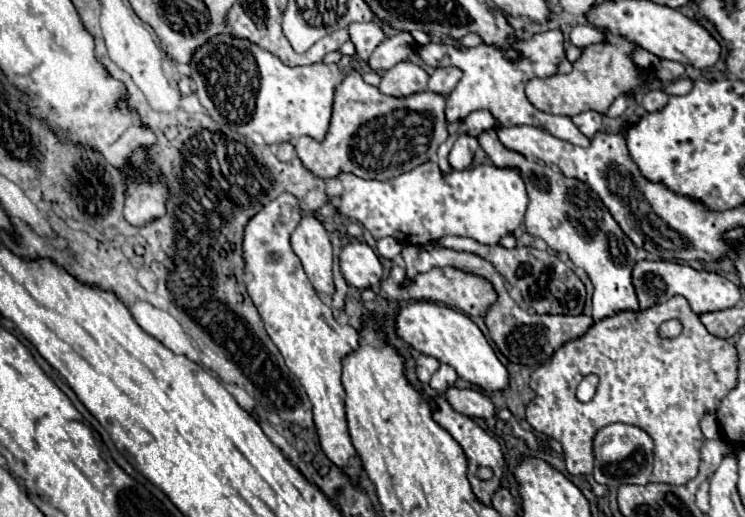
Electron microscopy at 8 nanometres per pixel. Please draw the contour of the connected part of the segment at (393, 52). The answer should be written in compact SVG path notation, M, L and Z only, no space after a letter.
M398 32L392 38L386 38L370 56L368 64L372 70L388 70L394 64L406 60L416 50L416 40L408 32Z

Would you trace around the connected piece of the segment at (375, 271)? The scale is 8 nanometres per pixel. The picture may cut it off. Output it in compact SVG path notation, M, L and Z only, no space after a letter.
M352 242L340 254L340 268L350 286L374 288L382 278L382 264L366 242Z

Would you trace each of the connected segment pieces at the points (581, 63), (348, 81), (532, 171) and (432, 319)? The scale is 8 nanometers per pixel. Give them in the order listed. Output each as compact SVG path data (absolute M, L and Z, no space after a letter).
M606 32L604 44L586 46L584 54L578 62L574 62L574 70L570 74L556 74L550 78L534 78L526 86L526 98L532 102L534 108L546 114L560 114L560 116L576 116L584 110L596 110L604 114L610 104L624 92L630 94L636 86L640 86L638 74L640 70L630 58L630 52L636 46L622 36L614 36Z
M350 70L334 90L334 110L326 138L318 142L300 136L296 154L318 178L336 178L340 172L352 172L360 178L388 180L436 158L438 146L448 138L444 108L444 94L424 90L408 98L392 98L366 84L358 70Z
M484 130L478 136L480 146L490 156L496 166L516 166L520 168L526 190L530 196L530 206L526 210L526 230L532 236L542 238L552 250L566 252L570 260L584 268L594 284L592 296L592 318L598 322L622 310L638 310L636 290L632 286L632 268L636 266L636 246L626 234L622 234L618 222L612 218L604 202L580 180L566 178L554 168L528 162L522 154L508 150L496 136L496 130Z
M412 302L404 306L396 318L396 332L412 348L450 364L458 376L484 392L498 392L510 386L508 368L498 360L494 348L488 344L482 330L462 312L440 306L436 302Z

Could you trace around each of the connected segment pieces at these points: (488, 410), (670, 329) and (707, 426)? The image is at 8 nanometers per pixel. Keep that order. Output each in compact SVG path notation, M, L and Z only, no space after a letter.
M452 386L446 392L446 400L456 412L472 416L472 418L492 418L496 414L490 398L484 396L482 392L478 392L476 388L460 390L460 388Z
M668 320L668 322L664 322L664 324L660 326L658 334L660 334L662 338L676 338L676 336L680 334L680 322L678 322L678 320Z
M706 413L700 423L704 436L708 439L723 440L723 434L716 413Z

